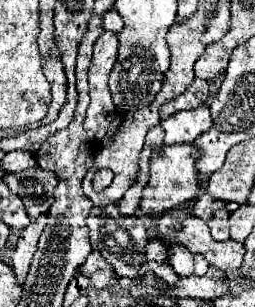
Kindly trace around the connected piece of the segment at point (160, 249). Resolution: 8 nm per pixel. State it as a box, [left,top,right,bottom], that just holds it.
[145,237,167,263]

